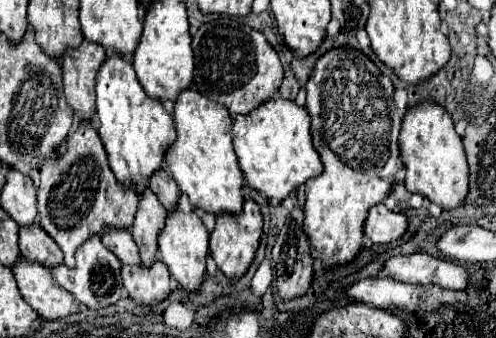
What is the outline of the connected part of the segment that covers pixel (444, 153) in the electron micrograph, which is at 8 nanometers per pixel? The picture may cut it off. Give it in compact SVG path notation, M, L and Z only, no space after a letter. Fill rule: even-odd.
M425 101L409 109L403 119L399 147L401 159L407 167L405 187L409 193L421 193L441 209L455 209L465 201L465 195L469 193L469 167L461 137L455 133L453 119L443 107Z

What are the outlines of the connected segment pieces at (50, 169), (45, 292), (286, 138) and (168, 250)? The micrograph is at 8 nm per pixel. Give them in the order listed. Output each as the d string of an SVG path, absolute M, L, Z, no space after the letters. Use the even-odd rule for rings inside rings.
M93 123L73 125L67 143L55 159L47 159L39 167L39 219L41 227L55 239L65 255L65 265L73 267L73 255L85 239L103 235L103 229L131 229L137 213L137 195L117 183L109 171L107 153Z
M19 259L13 267L13 275L23 299L39 313L41 319L59 321L81 311L75 297L59 287L49 269L41 267L39 263Z
M271 99L249 115L237 115L233 121L233 147L247 185L267 199L283 201L291 191L305 185L307 179L319 177L323 163L313 147L309 127L311 117L307 109L287 99Z
M181 209L171 211L167 217L165 229L159 235L159 259L167 265L169 273L177 279L179 287L185 289L187 293L197 293L203 279L205 279L205 261L209 253L209 233L199 219L199 215L193 213L183 213Z

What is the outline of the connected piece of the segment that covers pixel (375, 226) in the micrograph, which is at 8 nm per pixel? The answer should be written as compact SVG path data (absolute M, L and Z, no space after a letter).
M383 203L375 205L369 211L365 221L365 235L371 239L373 245L387 245L397 241L407 231L407 217L405 213L393 213Z

